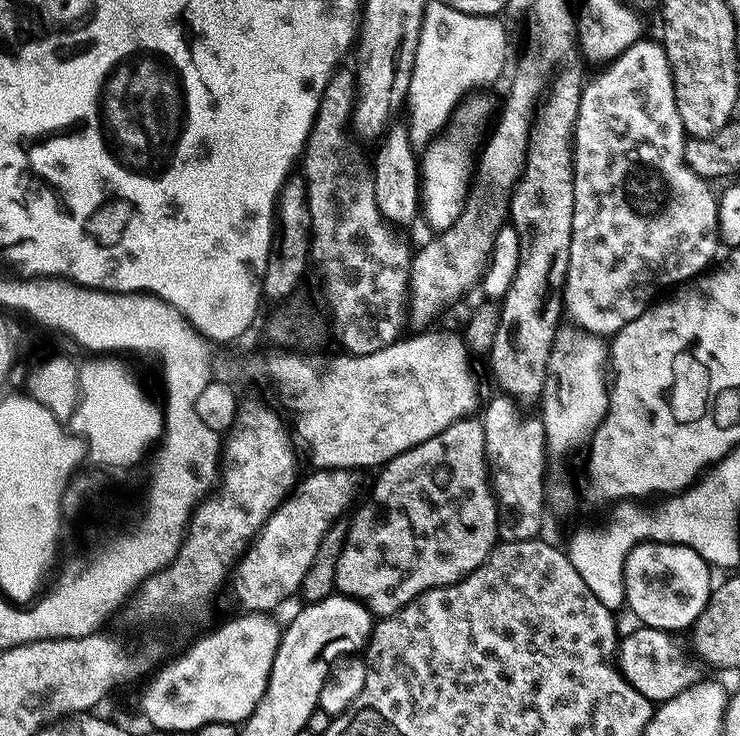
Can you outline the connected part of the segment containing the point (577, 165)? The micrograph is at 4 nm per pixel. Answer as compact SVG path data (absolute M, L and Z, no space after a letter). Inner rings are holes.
M641 38L635 44L631 44L617 60L613 60L607 65L592 81L583 85L580 94L580 105L578 106L578 118L576 119L576 130L572 137L572 185L574 186L574 218L572 219L572 241L570 242L570 258L568 259L568 270L564 273L562 285L562 304L573 316L575 325L585 328L588 332L595 333L596 336L611 338L616 335L626 322L634 322L638 314L642 314L648 309L665 290L671 290L685 283L685 276L680 274L659 274L655 269L659 263L682 262L689 254L690 250L694 254L694 267L689 275L697 277L709 267L708 264L716 256L718 249L718 237L716 234L716 197L713 185L705 180L703 176L694 174L684 162L684 142L686 133L683 128L682 118L678 114L678 106L675 105L674 86L670 64L667 61L666 50L660 42L655 39L647 40ZM686 216L694 216L694 226L683 224Z

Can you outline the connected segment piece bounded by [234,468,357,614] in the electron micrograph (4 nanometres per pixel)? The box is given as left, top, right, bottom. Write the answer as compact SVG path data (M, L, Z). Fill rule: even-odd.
M321 468L309 473L272 513L240 558L234 570L234 580L236 576L236 590L240 594L240 604L244 607L241 609L268 614L273 611L271 608L278 607L283 600L290 599L292 595L295 597L329 526L337 523L348 507L353 507L352 499L356 496L355 471L347 468Z

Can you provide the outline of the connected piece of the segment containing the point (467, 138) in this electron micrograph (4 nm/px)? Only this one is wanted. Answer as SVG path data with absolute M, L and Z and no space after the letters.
M476 94L466 95L456 105L447 127L423 149L422 159L419 161L422 220L424 216L433 233L445 232L450 226L454 226L458 214L464 209L464 200L468 197L470 181L474 176L474 157L481 147L481 137L485 135L494 116L491 98L474 95Z

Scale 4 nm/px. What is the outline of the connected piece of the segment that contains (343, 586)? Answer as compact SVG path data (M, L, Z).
M476 418L454 422L442 434L398 454L375 476L372 497L355 509L356 517L348 524L336 592L357 600L373 617L383 618L405 608L418 594L458 582L485 564L498 543L499 514L484 456L484 425Z

